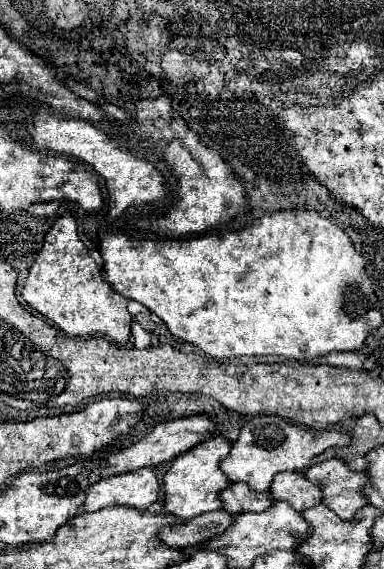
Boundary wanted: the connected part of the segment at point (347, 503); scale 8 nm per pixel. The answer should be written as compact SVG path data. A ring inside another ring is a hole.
M339 459L309 467L305 477L321 489L321 503L335 511L343 521L351 521L353 515L367 505L367 499L361 493L363 485L367 485L367 475L351 471Z

